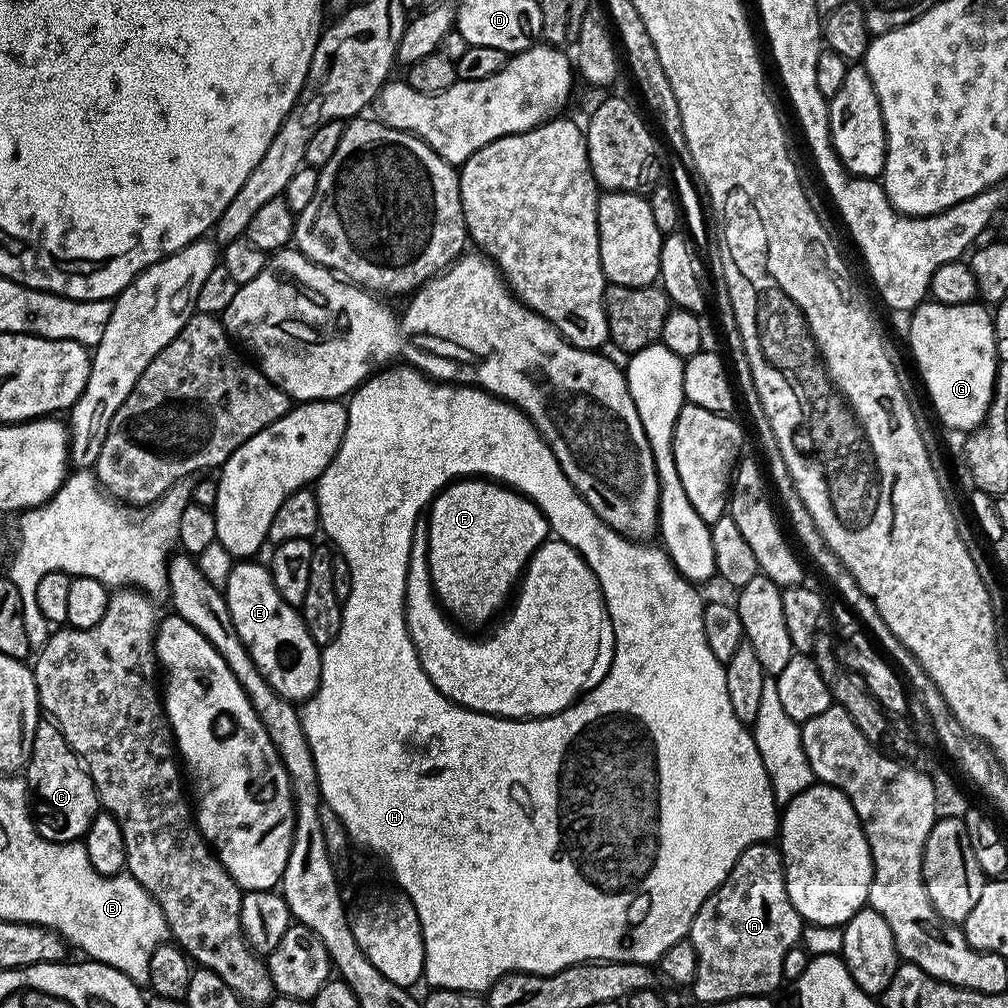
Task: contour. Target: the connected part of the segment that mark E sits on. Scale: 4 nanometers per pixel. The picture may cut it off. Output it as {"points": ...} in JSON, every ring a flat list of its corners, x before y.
{"points":[[244,558,233,563,230,578,222,590,234,628,254,666,274,691,291,702,309,700,320,684,321,645,310,638,310,630,306,630,299,611,278,594,271,571,256,562,255,559]]}

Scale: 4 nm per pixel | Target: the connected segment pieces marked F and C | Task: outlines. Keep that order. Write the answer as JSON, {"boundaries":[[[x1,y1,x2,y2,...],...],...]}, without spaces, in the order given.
{"boundaries":[[[463,477,448,484,429,505,426,519,428,521,427,560,430,562,432,588,436,592,436,597,440,601,441,607,448,614,454,617,459,623,464,622,470,626,480,626,486,623,503,606,507,598,509,601,517,580,521,577,529,560,531,560,531,555,547,541,550,534,548,520,535,503,505,485,479,477]],[[47,718,41,719,36,728,26,779,32,824,36,833,50,842,59,844,80,840,88,833,92,819,101,811,96,787,64,735,58,730,58,726]]]}

